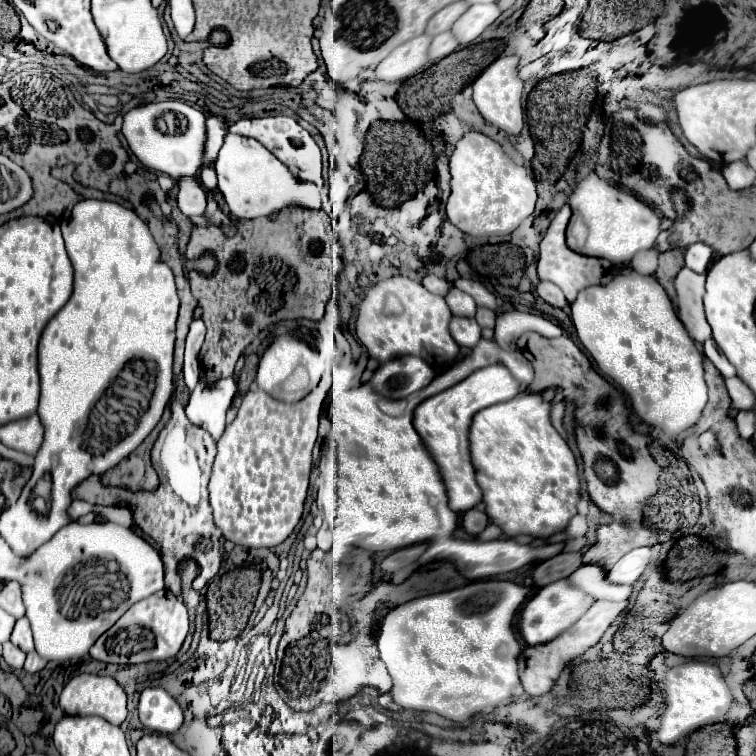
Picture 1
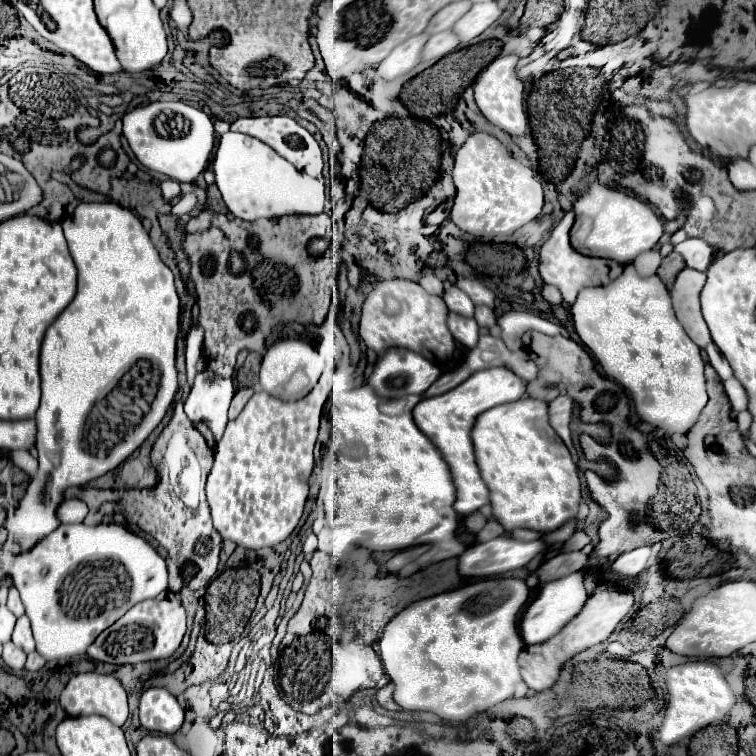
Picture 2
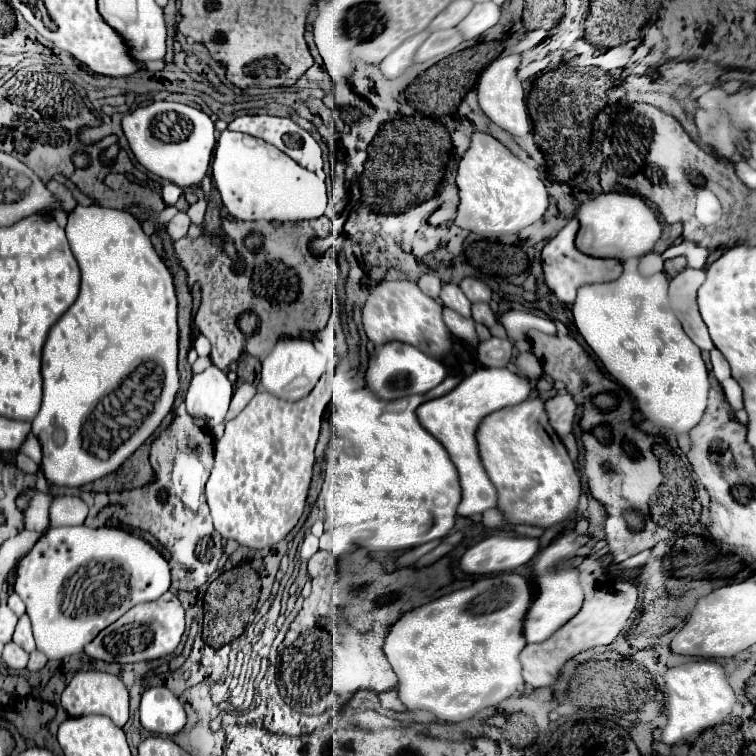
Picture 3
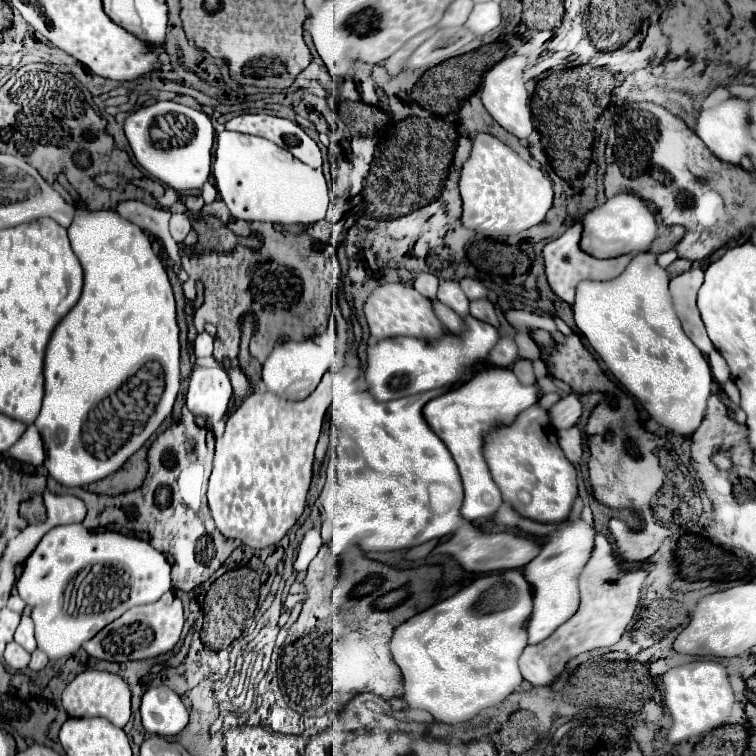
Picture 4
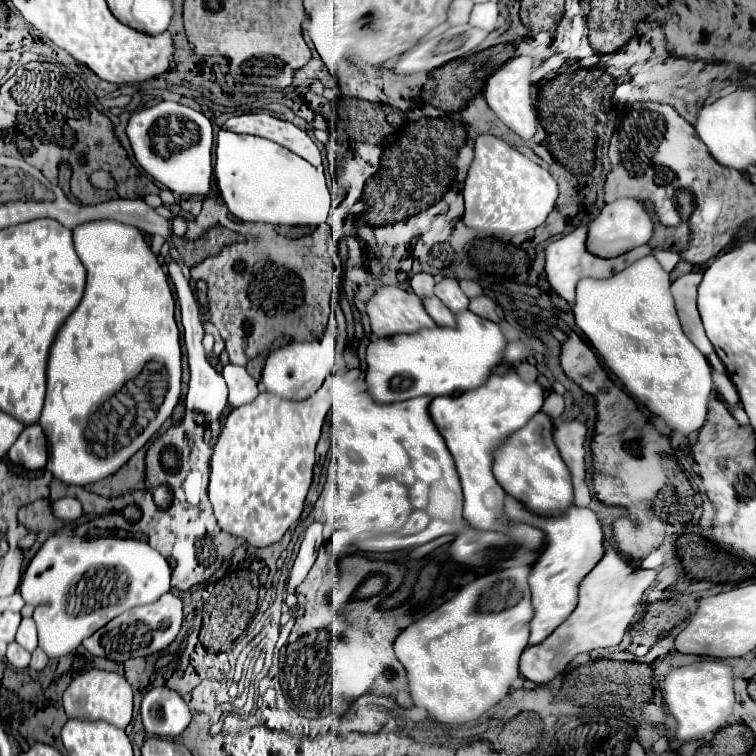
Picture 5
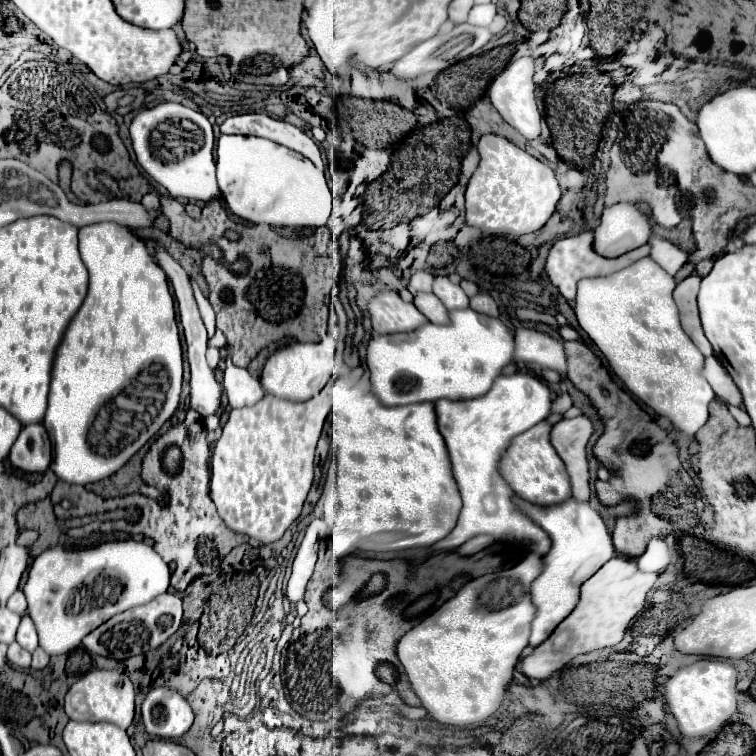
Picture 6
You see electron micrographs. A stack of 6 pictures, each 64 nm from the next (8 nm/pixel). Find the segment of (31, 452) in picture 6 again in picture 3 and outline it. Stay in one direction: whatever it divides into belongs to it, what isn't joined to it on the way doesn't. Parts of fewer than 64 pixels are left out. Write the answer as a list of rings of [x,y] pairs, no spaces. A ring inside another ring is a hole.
[[[30,434],[30,436],[28,436],[28,440],[20,446],[20,450],[22,450],[24,454],[28,454],[34,462],[38,462],[38,464],[40,464],[40,444],[38,444],[38,440],[34,438],[34,434]]]

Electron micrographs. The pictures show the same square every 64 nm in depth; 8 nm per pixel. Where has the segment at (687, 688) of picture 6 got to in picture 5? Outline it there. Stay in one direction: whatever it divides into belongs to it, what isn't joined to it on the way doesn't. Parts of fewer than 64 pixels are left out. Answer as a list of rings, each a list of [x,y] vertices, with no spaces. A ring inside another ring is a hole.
[[[700,660],[674,668],[664,678],[664,704],[676,718],[674,738],[678,742],[708,740],[714,732],[724,728],[734,708],[732,668],[722,660]]]

